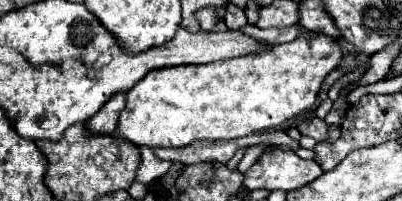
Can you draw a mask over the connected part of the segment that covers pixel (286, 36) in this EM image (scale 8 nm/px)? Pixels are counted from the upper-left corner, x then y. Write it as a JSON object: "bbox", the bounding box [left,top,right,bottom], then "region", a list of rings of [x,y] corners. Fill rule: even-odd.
{"bbox":[242,24,304,44],"region":[[[300,24],[290,26],[290,28],[270,28],[270,30],[260,30],[256,26],[248,26],[242,32],[248,36],[254,36],[258,40],[270,42],[270,44],[282,44],[282,42],[290,42],[290,40],[298,38],[300,32],[304,32],[304,28]]]}

